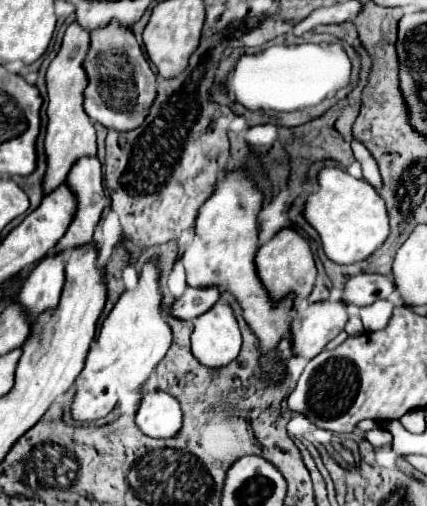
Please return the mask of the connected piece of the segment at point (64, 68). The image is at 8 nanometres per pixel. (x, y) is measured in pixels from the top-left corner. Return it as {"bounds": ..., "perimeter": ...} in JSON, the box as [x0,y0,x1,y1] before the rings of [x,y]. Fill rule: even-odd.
{"bounds":[44,22,96,192],"perimeter":[[[72,22],[64,34],[60,52],[50,62],[46,70],[48,86],[48,128],[44,138],[44,148],[48,156],[48,172],[44,178],[44,192],[52,192],[66,180],[70,166],[80,156],[96,154],[96,132],[92,120],[84,112],[84,90],[88,86],[88,74],[84,70],[84,58],[90,50],[90,32],[84,30],[78,22]]]}

